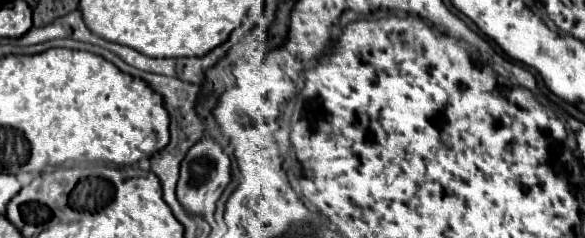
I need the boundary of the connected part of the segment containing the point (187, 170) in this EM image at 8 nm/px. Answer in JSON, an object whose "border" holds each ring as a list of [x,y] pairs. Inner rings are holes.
{"border":[[[203,138],[199,140],[183,158],[181,162],[181,174],[179,174],[179,182],[177,182],[177,198],[181,202],[181,206],[195,216],[201,216],[203,220],[211,222],[213,212],[215,212],[215,204],[221,196],[221,192],[225,190],[225,186],[231,180],[231,168],[229,168],[229,158],[221,152],[221,146],[217,142],[213,142],[211,138]]]}

